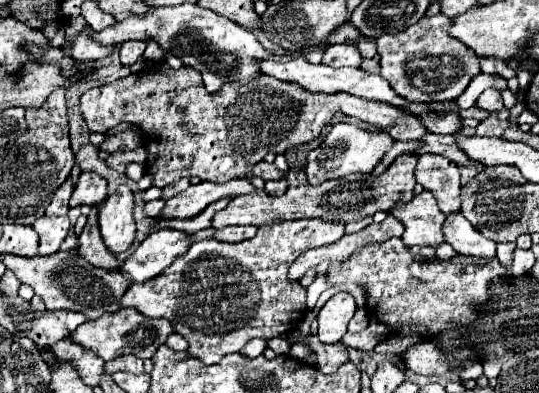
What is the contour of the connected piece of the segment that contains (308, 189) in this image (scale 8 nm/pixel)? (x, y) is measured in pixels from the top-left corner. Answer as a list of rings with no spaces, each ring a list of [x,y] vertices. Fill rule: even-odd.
[[[405,153],[397,157],[389,169],[379,175],[367,175],[363,181],[347,181],[347,179],[333,179],[329,183],[323,183],[321,187],[313,187],[307,183],[303,171],[289,171],[289,181],[293,183],[281,197],[265,195],[265,191],[255,189],[249,195],[235,197],[223,211],[215,213],[211,219],[211,227],[221,229],[229,225],[269,225],[269,223],[281,223],[281,221],[295,221],[295,219],[337,219],[341,223],[361,221],[367,215],[375,215],[377,211],[389,211],[399,201],[413,199],[413,187],[415,187],[415,165],[417,155]]]

